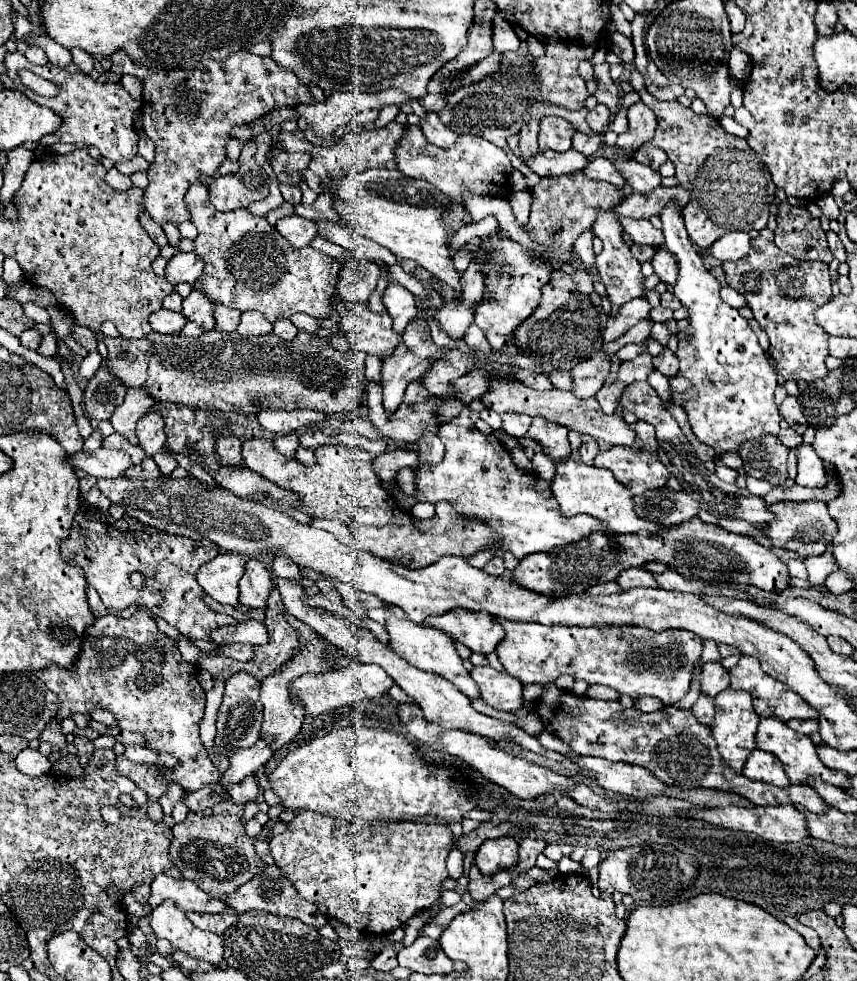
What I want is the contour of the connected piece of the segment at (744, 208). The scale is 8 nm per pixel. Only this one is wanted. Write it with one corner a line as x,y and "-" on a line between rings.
639,70
631,72
631,86
639,90
641,100
657,114
659,126
649,140
649,144
659,146
667,152
669,160
675,164
677,178
683,188
689,190
691,200
683,208
685,226
689,238
701,246
709,248
717,238
735,230
763,230
769,220
769,206
775,202
775,184
763,160
747,146
743,138
727,134
719,120
695,114
691,108
675,102
661,102
651,96
643,86
643,76

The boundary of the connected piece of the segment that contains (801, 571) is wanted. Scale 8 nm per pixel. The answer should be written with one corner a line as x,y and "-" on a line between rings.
793,558
793,560
789,560
787,568
789,568
789,574
791,574
791,576
795,576
795,578
803,578
803,580
807,578
807,570
805,570
805,564
803,564
801,558

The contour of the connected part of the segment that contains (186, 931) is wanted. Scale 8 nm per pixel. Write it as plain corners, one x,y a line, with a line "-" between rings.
163,902
151,912
151,928
157,938
169,940
177,950
187,952
191,958
211,964
223,960
223,938
193,926
175,902

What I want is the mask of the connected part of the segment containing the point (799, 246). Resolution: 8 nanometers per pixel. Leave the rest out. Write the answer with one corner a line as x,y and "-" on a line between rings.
789,202
779,208
773,242
799,260
821,260
825,264
833,260
819,218
813,218
807,208
791,206

